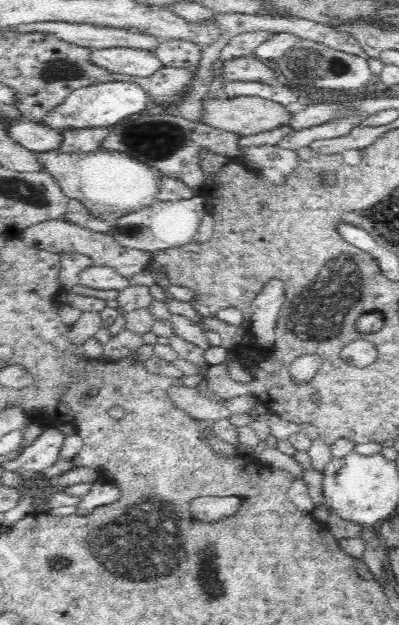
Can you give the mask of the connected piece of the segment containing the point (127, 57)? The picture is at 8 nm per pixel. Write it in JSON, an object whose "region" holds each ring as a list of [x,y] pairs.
{"region":[[[130,47],[91,49],[91,61],[110,72],[130,77],[147,77],[163,67],[153,52]]]}

